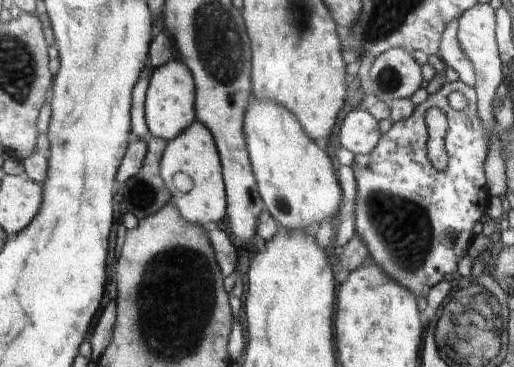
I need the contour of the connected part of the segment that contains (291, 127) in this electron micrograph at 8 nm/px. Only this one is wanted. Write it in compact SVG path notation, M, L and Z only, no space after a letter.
M252 97L245 127L257 188L277 225L296 232L330 220L340 208L342 192L330 158L305 134L298 120L284 106Z

